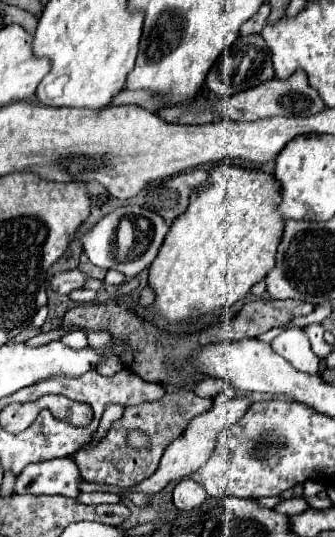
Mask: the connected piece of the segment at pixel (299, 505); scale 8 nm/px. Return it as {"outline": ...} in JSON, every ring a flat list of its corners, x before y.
{"outline":[[293,497,293,499,285,499,281,505,275,507,275,511,279,513,289,513,289,515,301,515,303,511,309,509,309,503,303,497]]}

